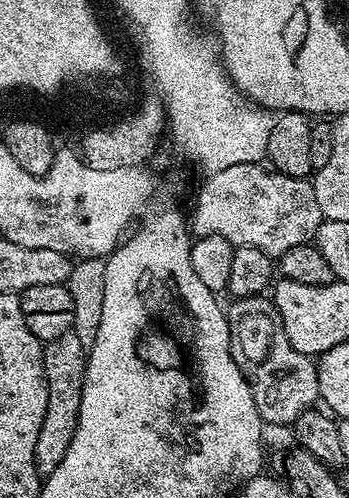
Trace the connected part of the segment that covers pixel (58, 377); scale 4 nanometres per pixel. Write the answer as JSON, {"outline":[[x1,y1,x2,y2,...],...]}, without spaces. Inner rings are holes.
{"outline":[[70,332,44,343,43,353,47,384,47,416,43,416,43,428,39,430,39,444,36,445,35,454,38,470,47,476,61,463,77,432,77,417,85,384,87,348,79,344,79,336]]}

